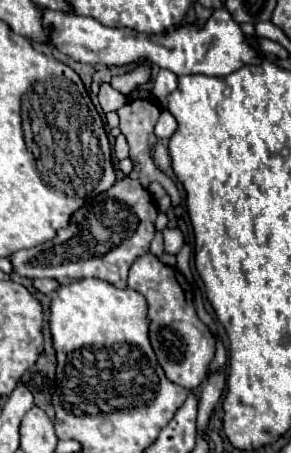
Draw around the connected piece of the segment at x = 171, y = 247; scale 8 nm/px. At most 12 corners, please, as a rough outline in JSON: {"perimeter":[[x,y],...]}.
{"perimeter":[[164,229],[168,255],[178,255],[184,245],[180,229]]}

